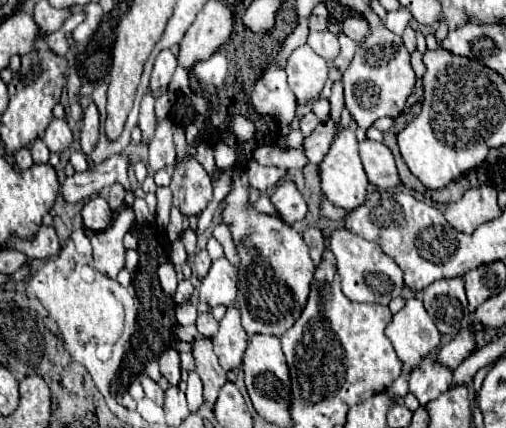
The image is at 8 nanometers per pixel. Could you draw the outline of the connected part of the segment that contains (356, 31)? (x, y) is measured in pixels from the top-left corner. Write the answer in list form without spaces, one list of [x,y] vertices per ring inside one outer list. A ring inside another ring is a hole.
[[[347,17],[343,21],[343,33],[355,41],[363,39],[369,33],[369,23],[363,17]]]

